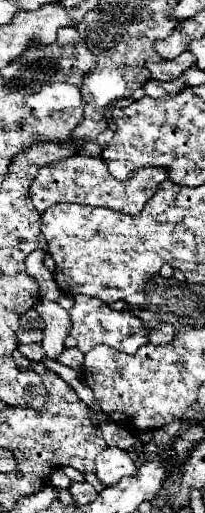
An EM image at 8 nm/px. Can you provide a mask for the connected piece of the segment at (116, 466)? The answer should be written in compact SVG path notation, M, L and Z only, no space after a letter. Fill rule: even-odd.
M105 448L97 456L97 478L105 486L113 486L125 476L137 474L137 462L145 462L145 452L137 452L139 460L133 460L129 452L119 448Z

